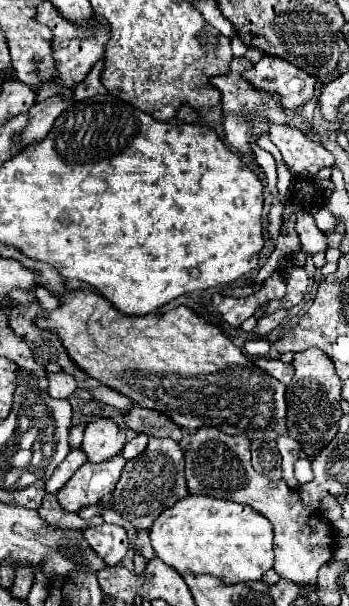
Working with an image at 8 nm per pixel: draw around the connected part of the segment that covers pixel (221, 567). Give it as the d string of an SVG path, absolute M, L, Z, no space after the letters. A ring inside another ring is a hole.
M188 495L166 509L150 527L150 541L166 565L178 573L212 575L224 583L260 581L272 567L272 527L258 511L242 503Z

